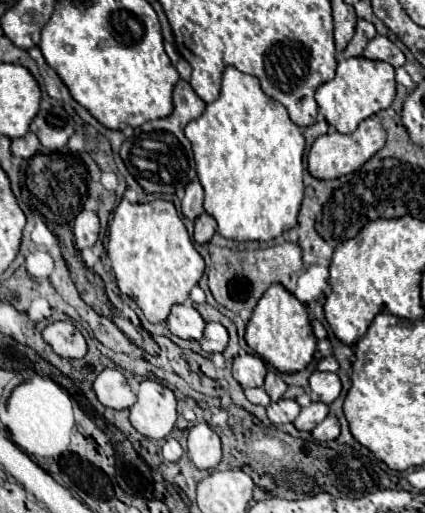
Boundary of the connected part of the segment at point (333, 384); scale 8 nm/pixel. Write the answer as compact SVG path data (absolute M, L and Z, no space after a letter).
M313 371L313 375L309 377L309 395L313 401L321 401L321 403L333 403L339 393L341 393L341 381L337 377L337 373L323 373L323 371Z

